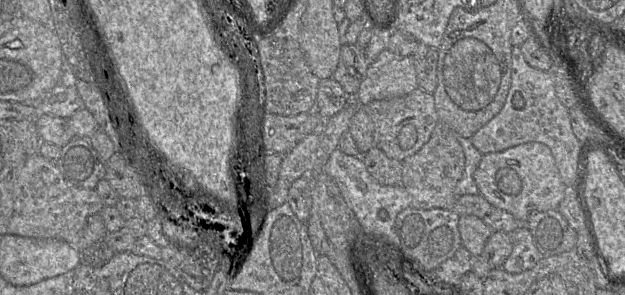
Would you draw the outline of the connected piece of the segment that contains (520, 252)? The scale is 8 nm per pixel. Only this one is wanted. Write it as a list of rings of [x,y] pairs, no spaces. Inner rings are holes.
[[[520,224],[512,234],[513,250],[502,268],[512,274],[518,274],[534,267],[541,259],[541,254],[534,245],[529,229]]]

